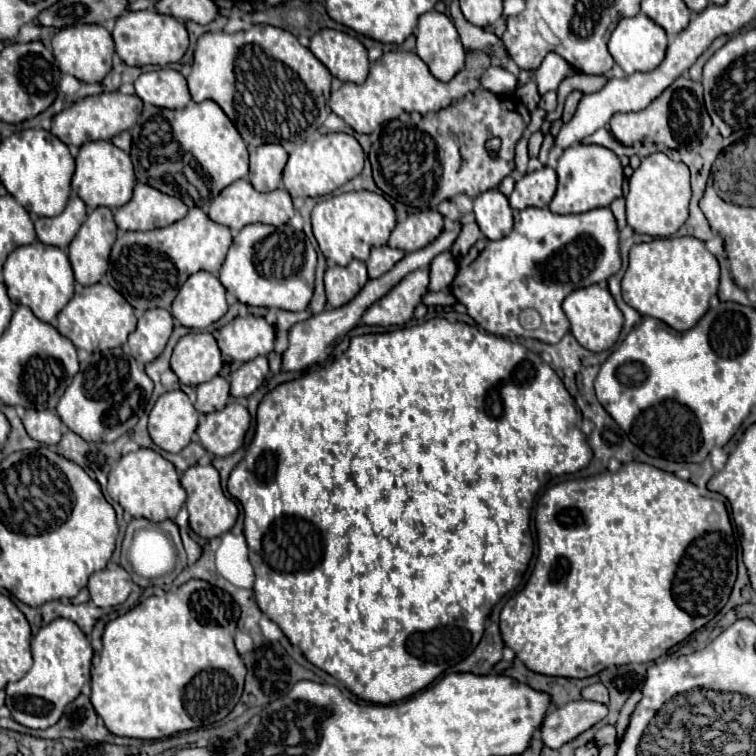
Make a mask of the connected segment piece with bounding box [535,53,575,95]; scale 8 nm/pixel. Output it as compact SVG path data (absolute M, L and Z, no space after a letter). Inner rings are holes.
M549 53L543 59L543 63L537 67L537 73L535 73L539 95L543 95L547 91L555 91L557 85L561 83L561 79L569 77L571 73L575 73L575 71L563 57L559 57L555 53Z

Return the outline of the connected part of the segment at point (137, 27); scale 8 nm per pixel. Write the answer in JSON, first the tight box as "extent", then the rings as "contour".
{"extent":[113,11,189,67],"contour":[[[127,11],[121,17],[117,17],[113,29],[113,41],[121,61],[131,67],[175,63],[185,55],[189,45],[185,25],[171,15],[161,15],[155,11]]]}

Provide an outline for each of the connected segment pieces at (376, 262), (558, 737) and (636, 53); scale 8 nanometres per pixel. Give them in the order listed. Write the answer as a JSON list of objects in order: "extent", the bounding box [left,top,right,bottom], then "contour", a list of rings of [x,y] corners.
[{"extent":[367,247,405,279],"contour":[[[373,247],[371,257],[367,259],[367,271],[371,279],[381,277],[387,273],[395,263],[399,263],[405,257],[405,251],[401,249],[391,249],[391,247]]]},{"extent":[541,701,607,749],"contour":[[[571,701],[563,707],[555,707],[547,713],[541,735],[543,743],[551,749],[559,749],[561,745],[569,743],[583,731],[591,729],[595,723],[607,717],[607,705],[591,703],[591,701]]]},{"extent":[609,13,667,73],"contour":[[[639,13],[635,17],[625,17],[617,23],[615,31],[611,33],[609,39],[609,53],[613,55],[615,63],[625,71],[625,73],[647,73],[653,71],[655,67],[659,67],[659,63],[665,57],[665,49],[667,49],[667,35],[665,31],[653,23],[647,15]]]}]

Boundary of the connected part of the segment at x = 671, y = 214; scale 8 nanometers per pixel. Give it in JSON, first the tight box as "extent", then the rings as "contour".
{"extent":[627,153,691,237],"contour":[[[653,153],[641,159],[641,167],[633,171],[629,179],[627,199],[627,223],[637,233],[653,237],[671,237],[689,217],[691,199],[691,173],[685,163],[669,159],[665,153]]]}

